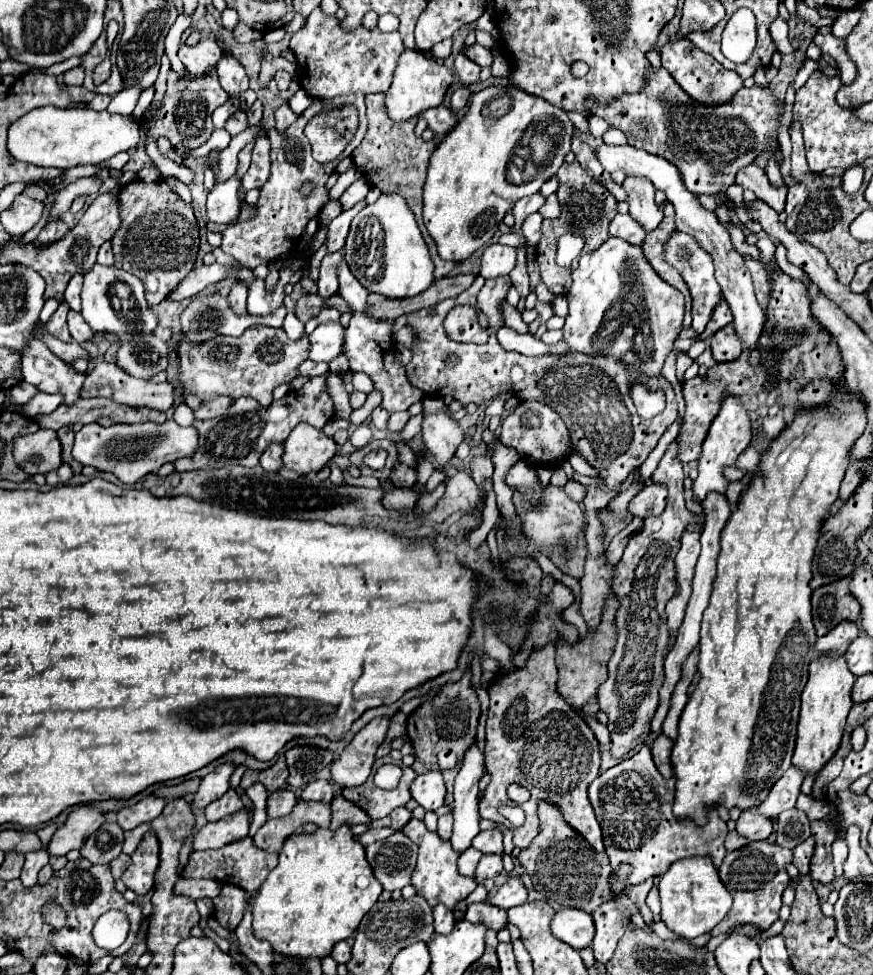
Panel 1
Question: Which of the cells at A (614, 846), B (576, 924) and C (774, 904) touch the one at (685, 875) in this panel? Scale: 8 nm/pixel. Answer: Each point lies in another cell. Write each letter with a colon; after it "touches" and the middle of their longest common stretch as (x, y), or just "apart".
A: touches (692, 856)
B: apart
C: touches (729, 894)

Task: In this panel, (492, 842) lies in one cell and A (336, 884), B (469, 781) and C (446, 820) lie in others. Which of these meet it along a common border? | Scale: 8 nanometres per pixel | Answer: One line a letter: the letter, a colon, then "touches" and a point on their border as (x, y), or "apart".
A: apart
B: touches (473, 837)
C: apart

